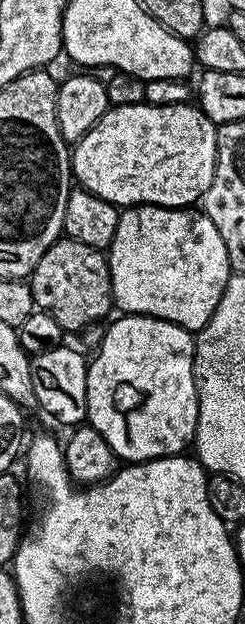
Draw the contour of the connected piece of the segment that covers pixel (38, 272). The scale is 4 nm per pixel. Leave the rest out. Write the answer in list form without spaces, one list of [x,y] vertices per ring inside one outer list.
[[[63,236],[53,243],[45,256],[41,256],[29,281],[36,307],[53,316],[53,320],[61,324],[64,332],[83,330],[86,326],[101,321],[113,310],[111,273],[106,253],[72,238]]]

